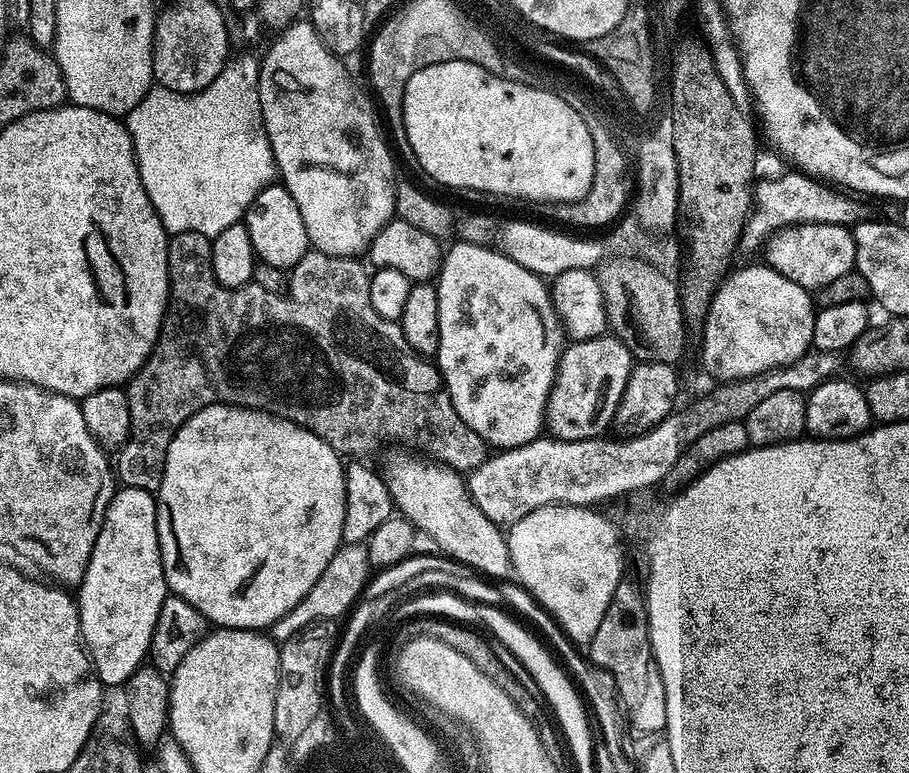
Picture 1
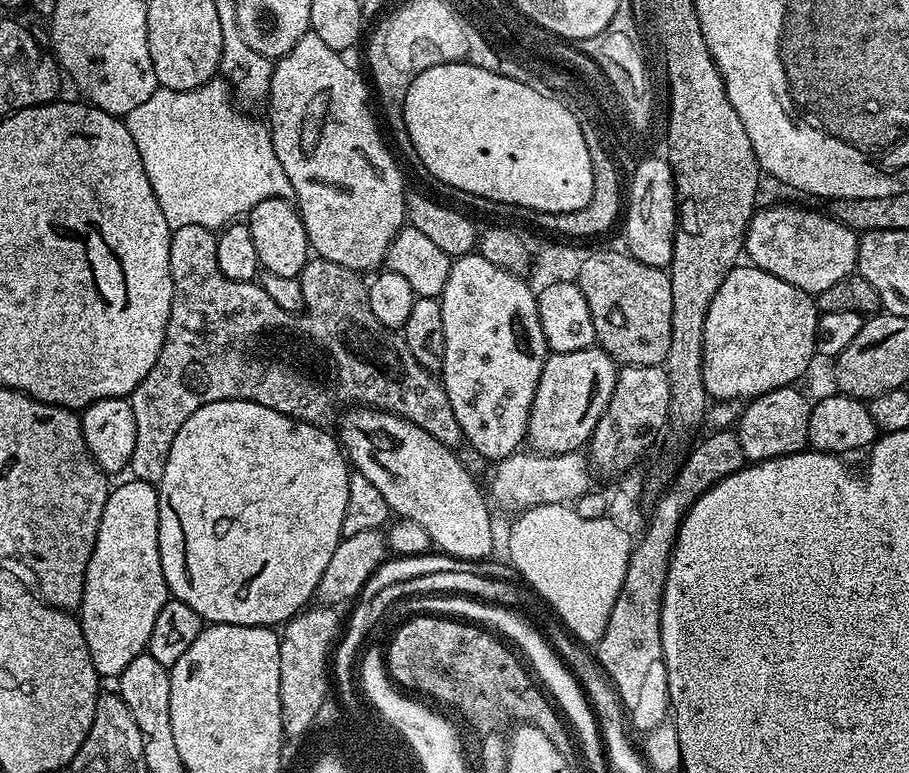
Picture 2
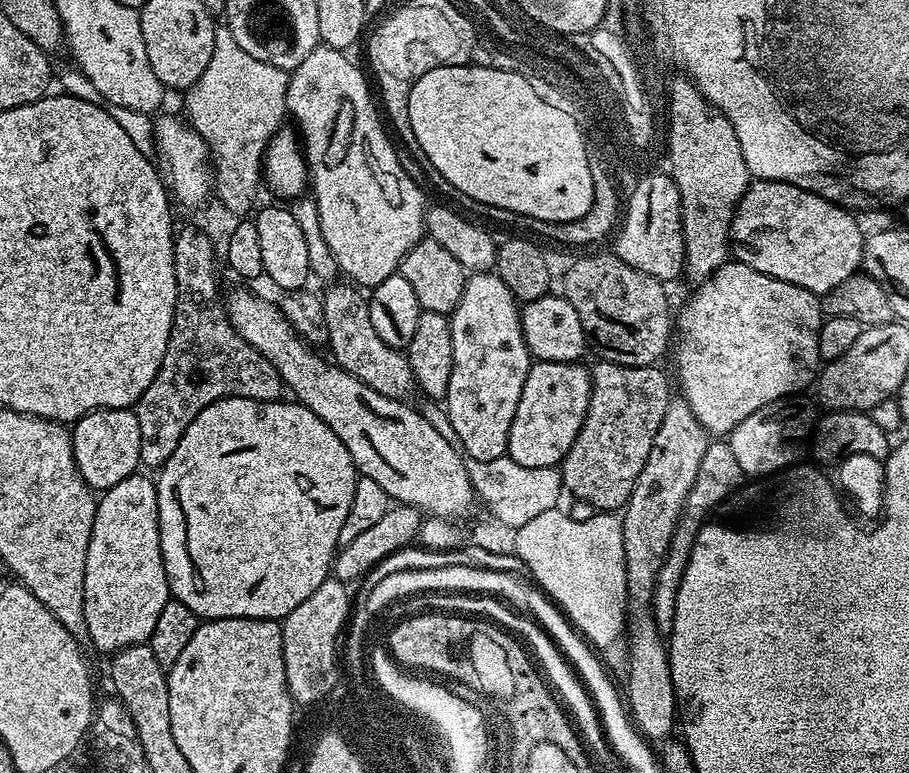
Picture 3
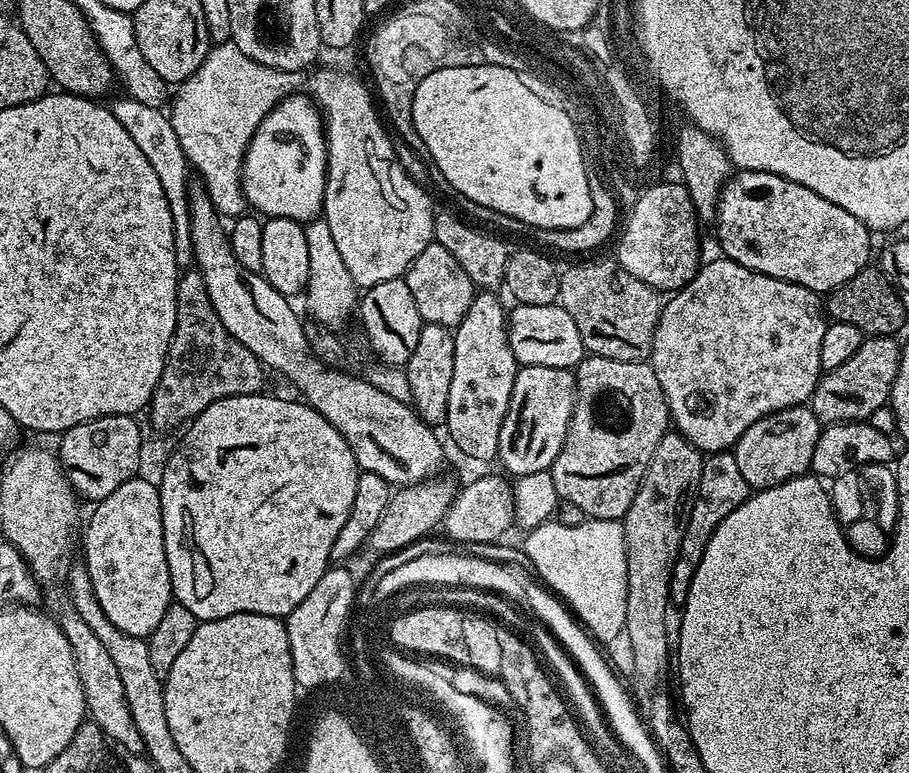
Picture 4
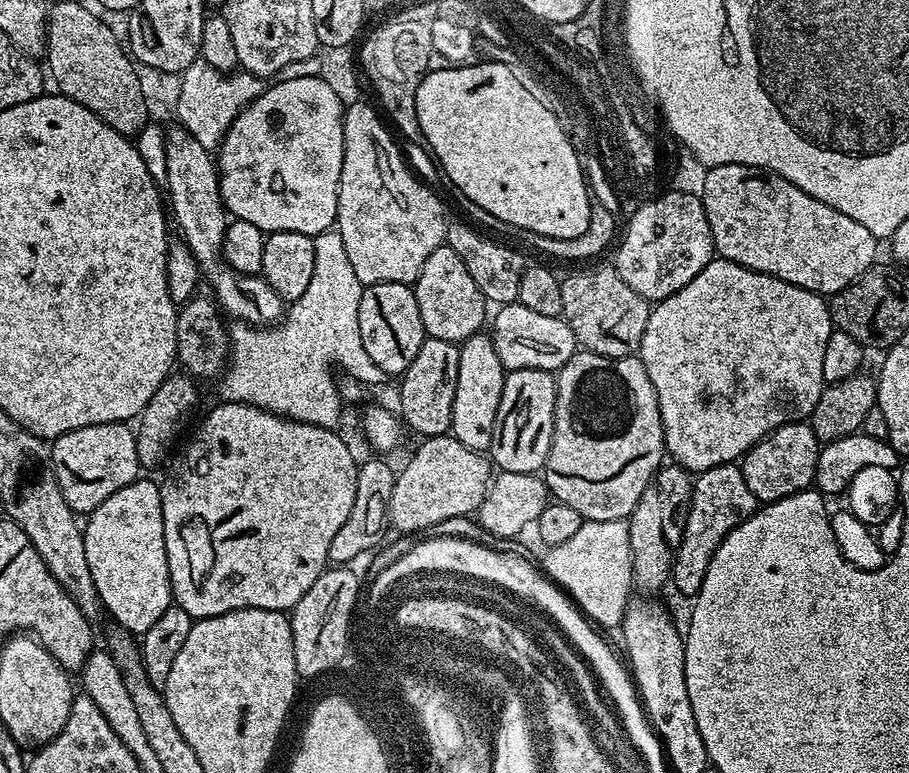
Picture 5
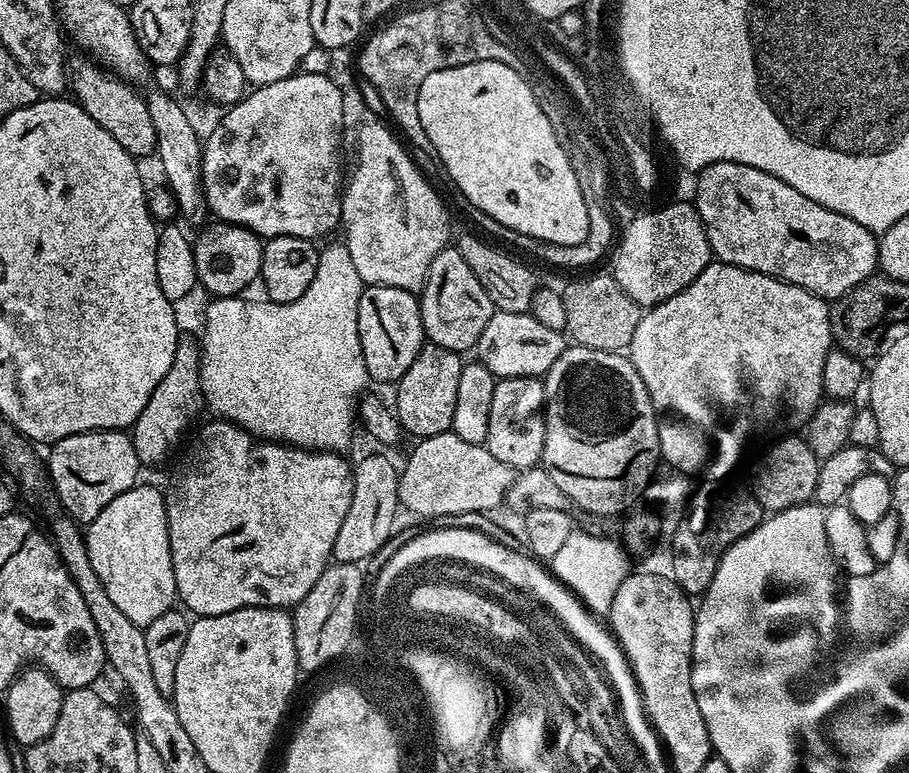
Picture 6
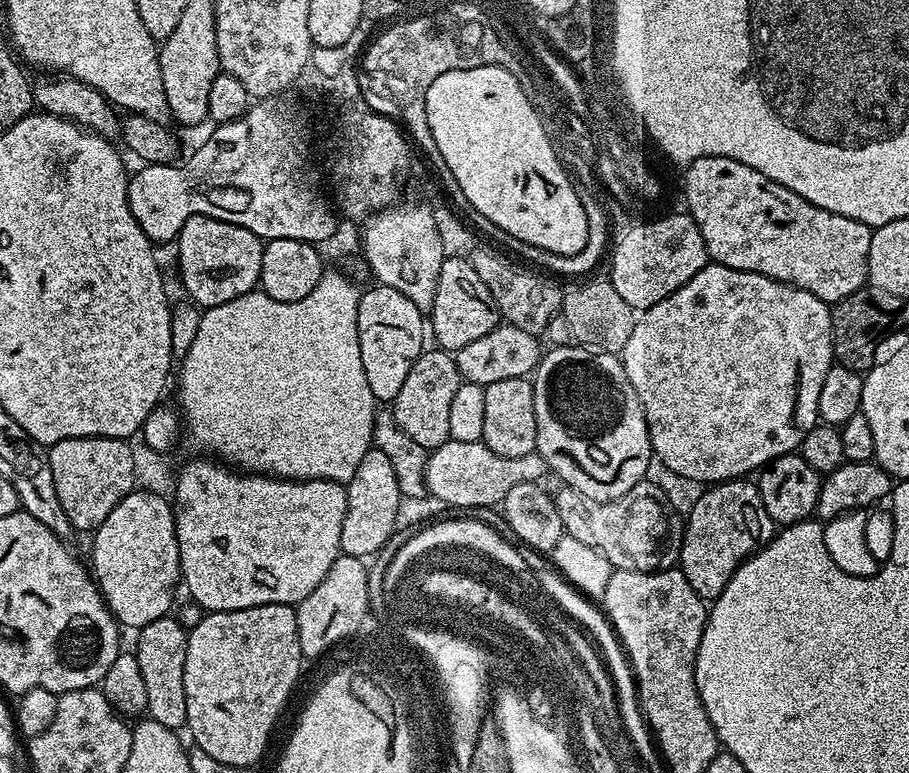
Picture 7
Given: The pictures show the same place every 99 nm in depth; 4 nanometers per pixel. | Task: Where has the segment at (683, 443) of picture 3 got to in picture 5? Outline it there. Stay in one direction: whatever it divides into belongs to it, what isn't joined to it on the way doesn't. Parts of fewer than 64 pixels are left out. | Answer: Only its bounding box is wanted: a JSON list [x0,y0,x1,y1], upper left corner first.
[628,462,694,594]

